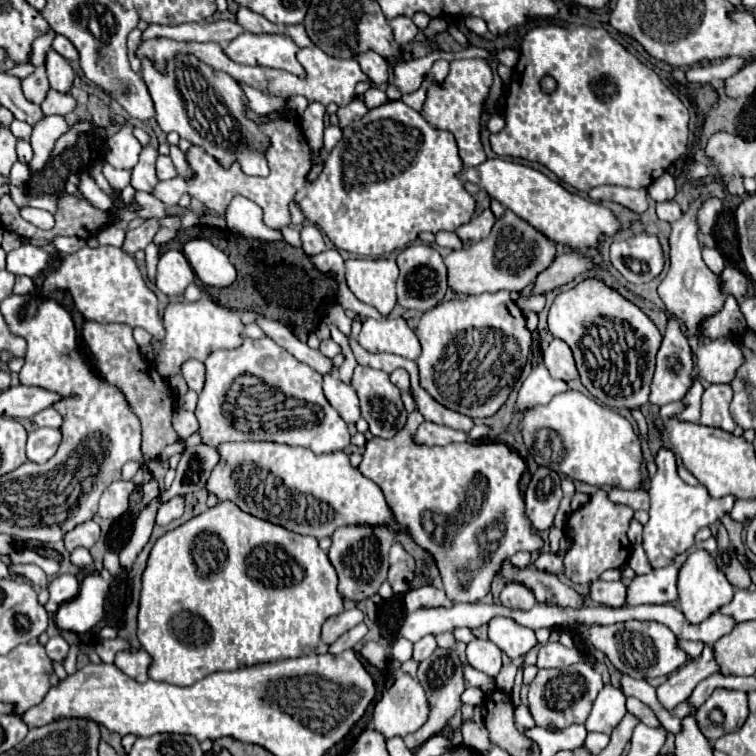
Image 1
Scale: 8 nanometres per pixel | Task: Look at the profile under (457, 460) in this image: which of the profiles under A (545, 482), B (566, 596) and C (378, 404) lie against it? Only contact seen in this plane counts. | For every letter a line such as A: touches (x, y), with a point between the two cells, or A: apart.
A: touches (526, 518)
B: touches (500, 565)
C: touches (395, 432)

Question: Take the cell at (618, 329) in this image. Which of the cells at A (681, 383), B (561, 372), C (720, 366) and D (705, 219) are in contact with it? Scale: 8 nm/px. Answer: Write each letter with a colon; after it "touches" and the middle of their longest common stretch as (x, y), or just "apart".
A: touches (654, 367)
B: touches (571, 353)
C: apart
D: apart

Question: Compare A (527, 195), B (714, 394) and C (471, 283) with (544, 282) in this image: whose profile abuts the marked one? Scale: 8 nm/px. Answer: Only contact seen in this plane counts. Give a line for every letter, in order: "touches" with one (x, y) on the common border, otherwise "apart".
A: touches (580, 252)
B: apart
C: touches (541, 271)

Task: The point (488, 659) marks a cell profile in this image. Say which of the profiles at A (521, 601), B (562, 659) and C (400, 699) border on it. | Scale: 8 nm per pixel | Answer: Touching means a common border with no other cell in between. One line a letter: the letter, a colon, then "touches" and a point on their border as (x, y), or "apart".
A: apart
B: apart
C: apart

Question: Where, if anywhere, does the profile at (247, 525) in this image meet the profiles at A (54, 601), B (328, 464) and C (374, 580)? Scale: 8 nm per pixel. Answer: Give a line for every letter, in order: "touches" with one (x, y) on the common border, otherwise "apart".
A: apart
B: touches (267, 520)
C: touches (337, 577)

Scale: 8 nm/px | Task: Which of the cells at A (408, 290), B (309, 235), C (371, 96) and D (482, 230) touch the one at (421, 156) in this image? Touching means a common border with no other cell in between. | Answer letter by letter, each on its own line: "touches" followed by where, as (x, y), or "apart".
A: touches (406, 247)
B: touches (318, 228)
C: touches (378, 105)
D: touches (465, 224)

